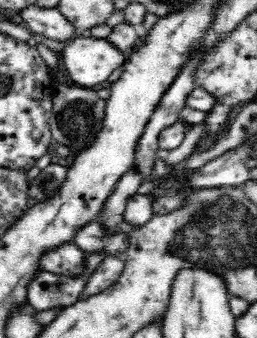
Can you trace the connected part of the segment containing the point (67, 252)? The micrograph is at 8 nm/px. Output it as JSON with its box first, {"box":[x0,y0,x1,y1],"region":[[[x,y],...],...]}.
{"box":[39,241,87,279],"region":[[[69,241],[39,257],[39,265],[42,271],[77,279],[87,271],[86,257],[87,254],[77,244]]]}

